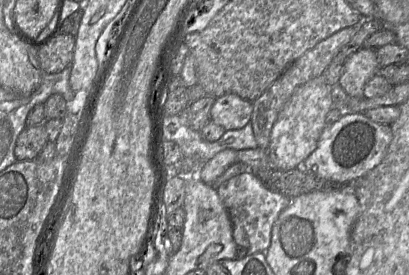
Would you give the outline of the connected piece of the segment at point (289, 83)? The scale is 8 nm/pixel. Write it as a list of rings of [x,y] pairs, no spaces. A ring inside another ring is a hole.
[[[348,27],[319,42],[315,47],[308,50],[300,58],[294,61],[260,97],[252,102],[253,111],[250,124],[253,127],[254,136],[259,148],[267,149],[269,147],[273,125],[284,105],[296,89],[309,80],[320,76],[331,64],[342,47],[352,39],[356,32],[357,27]]]

